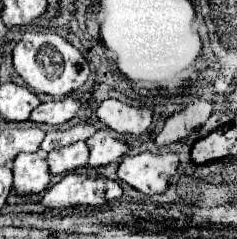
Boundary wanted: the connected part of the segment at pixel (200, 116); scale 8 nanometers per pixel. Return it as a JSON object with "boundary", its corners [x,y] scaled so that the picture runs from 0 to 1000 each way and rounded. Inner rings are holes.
{"boundary":[[[823,418],[772,469],[747,469],[722,494],[705,494],[688,544],[654,569],[654,603],[671,619],[688,619],[688,611],[713,611],[730,594],[781,586],[823,536],[840,536],[873,510],[873,494],[890,485],[890,460],[899,460],[890,427]]]}

